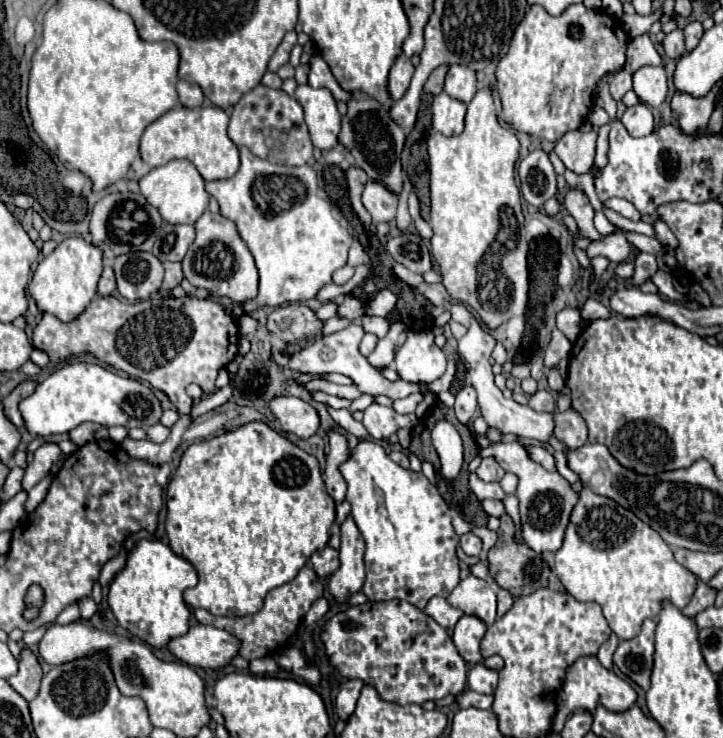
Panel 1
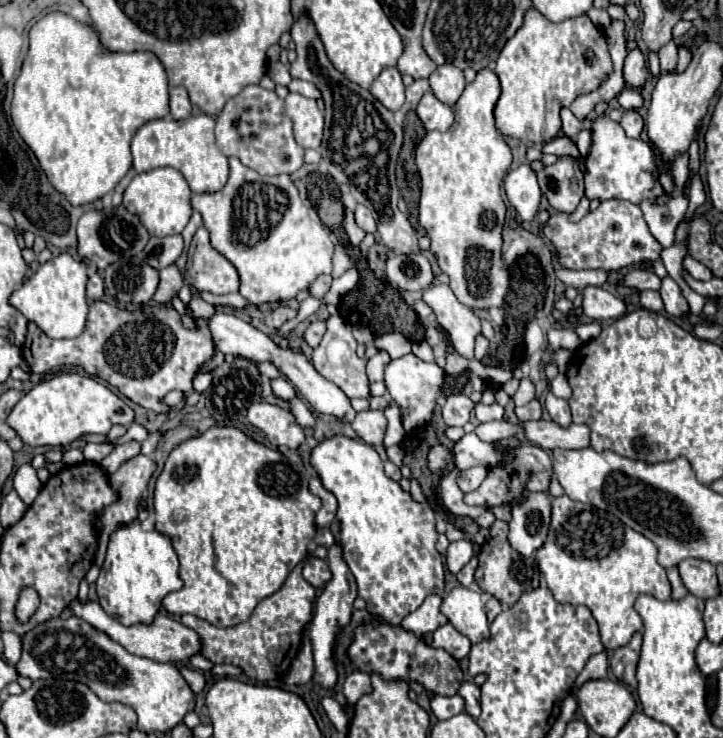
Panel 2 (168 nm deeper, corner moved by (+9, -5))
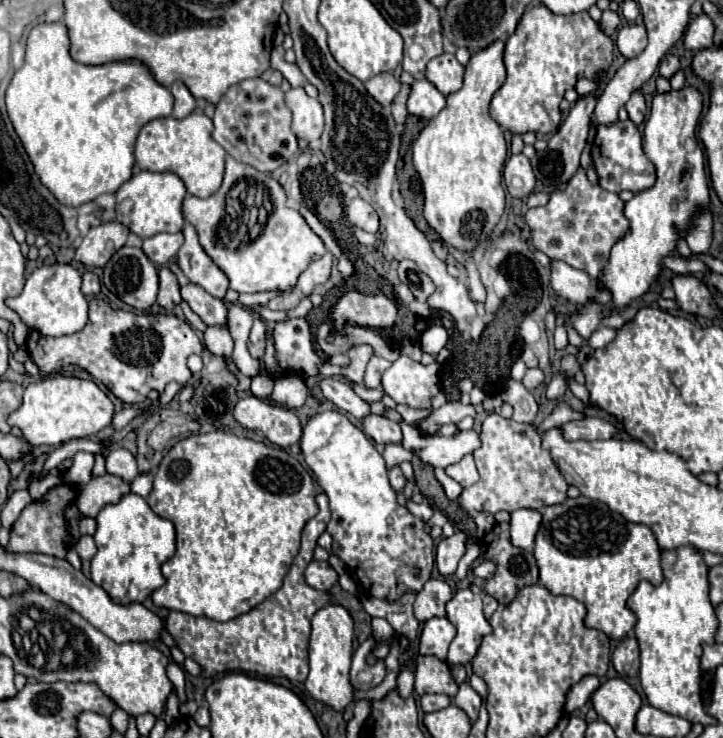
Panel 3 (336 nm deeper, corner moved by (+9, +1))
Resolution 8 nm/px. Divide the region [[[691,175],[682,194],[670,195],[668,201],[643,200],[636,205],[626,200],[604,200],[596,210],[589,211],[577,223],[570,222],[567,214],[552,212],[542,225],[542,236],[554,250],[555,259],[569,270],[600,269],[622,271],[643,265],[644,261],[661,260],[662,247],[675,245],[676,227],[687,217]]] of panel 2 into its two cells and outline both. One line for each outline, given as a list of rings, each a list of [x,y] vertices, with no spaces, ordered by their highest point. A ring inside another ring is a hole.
[[[689,174],[682,194],[672,194],[664,203],[659,203],[657,200],[643,200],[639,204],[650,234],[654,235],[664,248],[675,245],[676,227],[684,217],[687,217],[690,185],[691,175]]]
[[[604,200],[579,222],[572,223],[568,219],[567,214],[552,212],[550,219],[542,225],[542,236],[554,250],[555,259],[563,268],[622,271],[624,268],[643,265],[644,261],[661,260],[663,246],[650,234],[640,205],[626,200]]]

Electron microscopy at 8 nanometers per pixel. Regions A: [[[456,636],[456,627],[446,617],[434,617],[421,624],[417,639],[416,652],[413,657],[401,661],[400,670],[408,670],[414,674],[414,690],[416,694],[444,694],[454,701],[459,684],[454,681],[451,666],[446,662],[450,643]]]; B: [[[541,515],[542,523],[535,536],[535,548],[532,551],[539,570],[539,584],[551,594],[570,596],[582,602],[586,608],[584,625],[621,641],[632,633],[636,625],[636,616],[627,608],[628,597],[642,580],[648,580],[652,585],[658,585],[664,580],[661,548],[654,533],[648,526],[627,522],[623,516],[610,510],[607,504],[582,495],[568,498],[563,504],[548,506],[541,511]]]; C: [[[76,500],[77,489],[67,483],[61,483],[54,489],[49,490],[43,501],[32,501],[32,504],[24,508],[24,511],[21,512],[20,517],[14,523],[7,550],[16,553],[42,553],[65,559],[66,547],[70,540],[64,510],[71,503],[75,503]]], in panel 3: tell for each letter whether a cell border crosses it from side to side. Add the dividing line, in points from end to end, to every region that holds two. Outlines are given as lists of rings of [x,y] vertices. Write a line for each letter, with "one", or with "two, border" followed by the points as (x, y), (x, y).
A: two, border (415, 654), (435, 655), (445, 661)
B: one
C: one

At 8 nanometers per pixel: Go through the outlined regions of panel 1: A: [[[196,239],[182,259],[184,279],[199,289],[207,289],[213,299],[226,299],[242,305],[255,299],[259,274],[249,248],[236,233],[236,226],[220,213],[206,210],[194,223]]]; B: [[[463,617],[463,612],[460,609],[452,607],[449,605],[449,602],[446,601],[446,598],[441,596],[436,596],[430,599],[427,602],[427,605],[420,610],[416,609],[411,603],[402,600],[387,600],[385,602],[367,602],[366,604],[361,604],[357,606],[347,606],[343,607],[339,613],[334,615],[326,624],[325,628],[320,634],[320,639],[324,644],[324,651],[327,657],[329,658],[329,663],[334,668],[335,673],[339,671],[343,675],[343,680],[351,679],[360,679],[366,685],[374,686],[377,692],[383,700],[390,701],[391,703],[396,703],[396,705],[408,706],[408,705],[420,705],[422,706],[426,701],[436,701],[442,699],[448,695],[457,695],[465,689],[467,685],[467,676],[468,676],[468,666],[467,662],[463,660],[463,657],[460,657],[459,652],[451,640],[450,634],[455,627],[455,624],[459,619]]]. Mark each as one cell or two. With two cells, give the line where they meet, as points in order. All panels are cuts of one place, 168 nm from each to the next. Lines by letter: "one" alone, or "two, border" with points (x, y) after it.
A: one
B: two, border (421, 610), (436, 621), (450, 631)

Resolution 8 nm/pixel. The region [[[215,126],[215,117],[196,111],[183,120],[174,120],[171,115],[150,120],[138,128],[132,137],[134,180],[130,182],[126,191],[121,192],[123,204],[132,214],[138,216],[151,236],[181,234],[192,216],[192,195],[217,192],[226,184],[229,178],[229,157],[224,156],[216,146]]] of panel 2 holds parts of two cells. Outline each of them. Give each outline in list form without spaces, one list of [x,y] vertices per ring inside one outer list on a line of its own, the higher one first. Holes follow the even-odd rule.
[[[198,111],[183,120],[174,120],[169,115],[146,122],[132,137],[132,172],[144,173],[170,167],[182,172],[193,194],[220,191],[229,178],[229,157],[216,146],[215,126],[215,117]]]
[[[160,167],[144,173],[134,173],[132,176],[134,180],[130,182],[130,186],[121,192],[124,207],[138,216],[151,236],[181,234],[193,212],[193,192],[182,172],[170,167]]]

